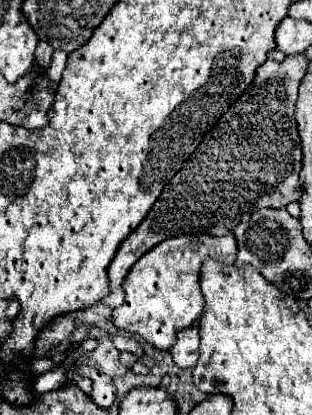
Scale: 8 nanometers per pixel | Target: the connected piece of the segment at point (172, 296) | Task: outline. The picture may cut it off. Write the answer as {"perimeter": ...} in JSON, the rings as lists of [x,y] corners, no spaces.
{"perimeter":[[[184,234],[174,236],[154,246],[142,256],[124,280],[126,300],[112,314],[112,322],[128,332],[140,334],[158,350],[168,350],[176,342],[176,334],[196,324],[204,310],[204,298],[198,286],[198,274],[208,260],[224,262],[226,266],[236,262],[238,246],[234,234],[210,236],[210,234]]]}

